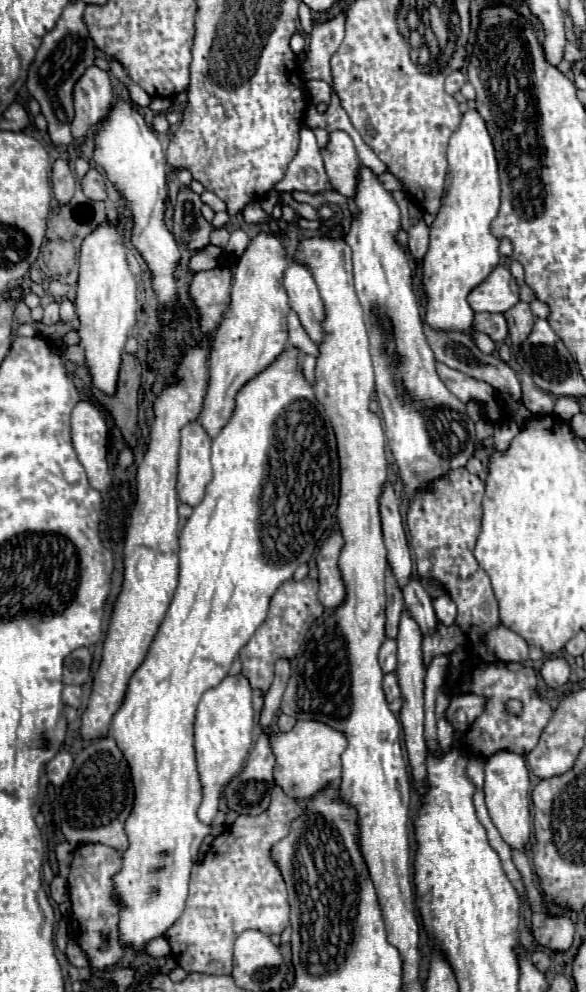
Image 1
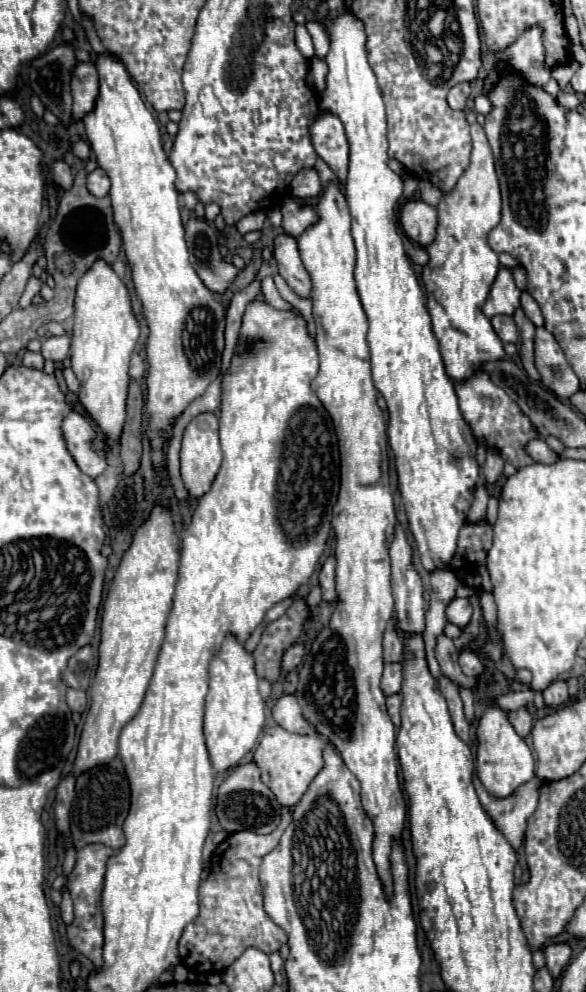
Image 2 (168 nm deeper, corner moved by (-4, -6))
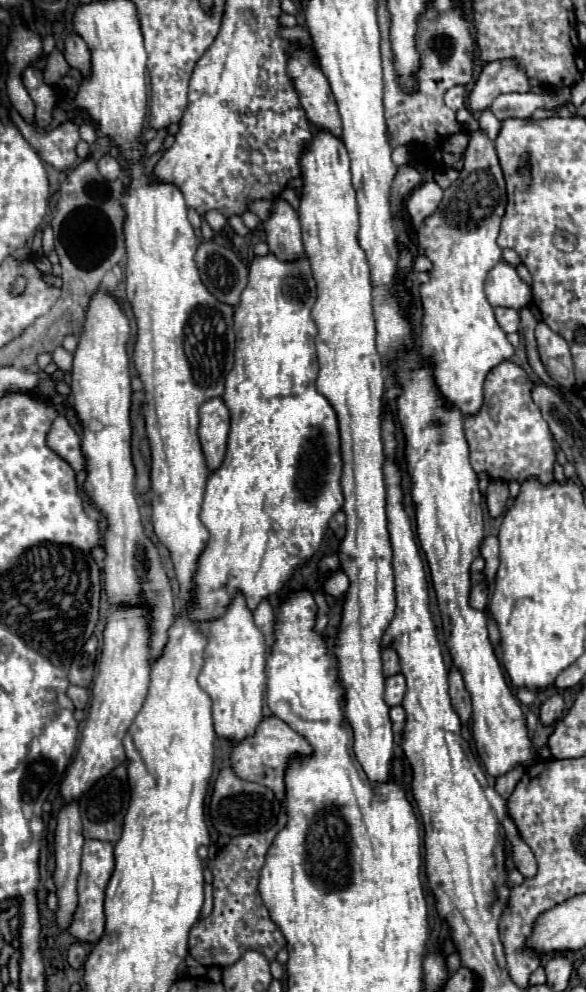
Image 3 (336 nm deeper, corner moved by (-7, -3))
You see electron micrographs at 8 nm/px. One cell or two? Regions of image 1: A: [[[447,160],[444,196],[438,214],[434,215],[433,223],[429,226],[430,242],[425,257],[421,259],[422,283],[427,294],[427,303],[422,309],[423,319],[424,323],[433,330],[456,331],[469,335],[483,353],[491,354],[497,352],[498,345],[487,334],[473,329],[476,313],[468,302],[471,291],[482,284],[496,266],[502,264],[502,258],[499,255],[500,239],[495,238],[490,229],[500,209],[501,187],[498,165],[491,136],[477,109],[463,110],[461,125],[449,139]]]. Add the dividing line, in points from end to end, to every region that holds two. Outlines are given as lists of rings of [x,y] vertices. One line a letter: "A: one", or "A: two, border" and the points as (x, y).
A: one

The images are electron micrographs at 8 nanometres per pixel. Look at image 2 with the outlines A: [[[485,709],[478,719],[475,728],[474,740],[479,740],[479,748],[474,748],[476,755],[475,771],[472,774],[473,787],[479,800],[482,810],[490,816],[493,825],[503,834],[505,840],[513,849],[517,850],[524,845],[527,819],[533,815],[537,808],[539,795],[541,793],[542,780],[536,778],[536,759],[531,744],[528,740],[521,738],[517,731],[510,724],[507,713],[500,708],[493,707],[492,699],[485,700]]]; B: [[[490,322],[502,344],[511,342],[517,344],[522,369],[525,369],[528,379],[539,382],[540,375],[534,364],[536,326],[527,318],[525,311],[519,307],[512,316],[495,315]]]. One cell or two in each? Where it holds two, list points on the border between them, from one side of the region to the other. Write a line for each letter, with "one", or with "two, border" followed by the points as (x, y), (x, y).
A: two, border (475, 770), (484, 788), (491, 795), (498, 798), (511, 796), (531, 777), (535, 777)
B: two, border (512, 316), (512, 320), (516, 325), (518, 344)

